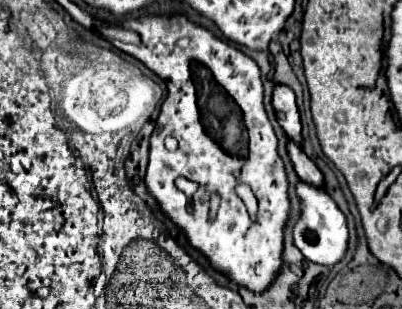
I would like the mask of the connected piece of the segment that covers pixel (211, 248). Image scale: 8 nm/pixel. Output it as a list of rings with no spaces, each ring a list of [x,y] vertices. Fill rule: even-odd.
[[[141,16],[137,18],[137,34],[141,36],[141,44],[123,44],[121,40],[113,40],[115,48],[143,62],[153,74],[157,74],[167,84],[167,98],[161,104],[159,118],[155,122],[155,130],[151,134],[151,150],[149,150],[148,166],[144,183],[147,190],[155,196],[163,212],[185,232],[187,240],[193,248],[203,252],[211,264],[225,272],[239,286],[245,286],[253,292],[263,292],[269,288],[271,280],[277,276],[283,264],[283,228],[289,216],[289,198],[287,198],[287,174],[283,162],[277,154],[277,136],[273,132],[271,122],[267,120],[263,108],[263,84],[261,72],[257,64],[237,50],[235,46],[219,40],[211,30],[197,26],[187,20],[187,16]],[[235,174],[253,190],[259,210],[253,220],[235,194]],[[185,176],[203,188],[209,196],[215,192],[221,196],[221,206],[215,216],[215,224],[195,224],[193,216],[201,206],[189,206],[189,200],[175,186],[175,178]]]

